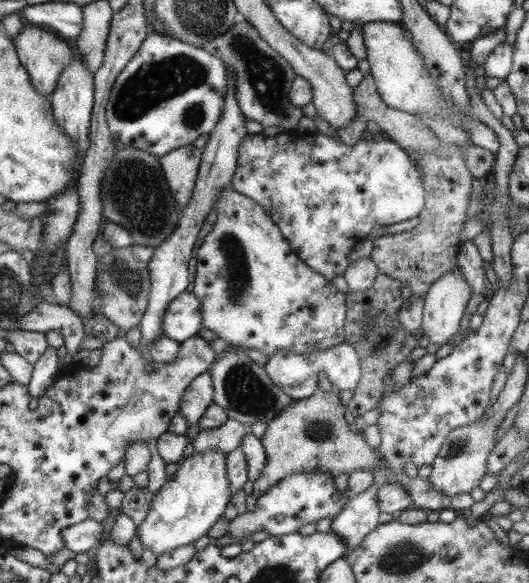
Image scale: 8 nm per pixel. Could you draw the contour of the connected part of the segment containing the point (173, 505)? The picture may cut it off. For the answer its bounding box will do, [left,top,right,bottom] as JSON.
[135,450,231,557]

